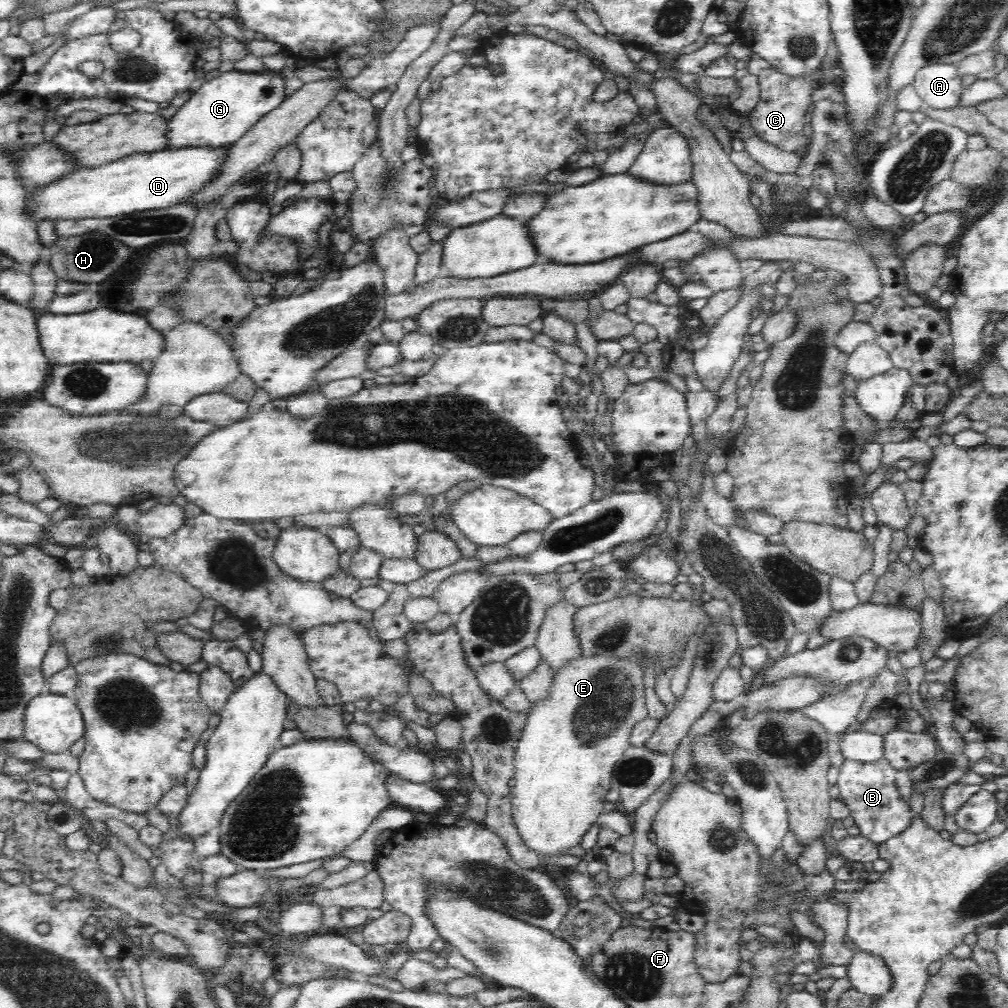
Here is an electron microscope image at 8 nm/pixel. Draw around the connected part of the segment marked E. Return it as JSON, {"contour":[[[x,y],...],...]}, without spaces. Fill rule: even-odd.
{"contour":[[[592,654],[574,658],[572,662],[566,662],[566,666],[562,666],[556,674],[553,674],[552,686],[550,686],[550,694],[546,698],[542,698],[540,702],[532,704],[527,711],[526,724],[522,730],[519,746],[516,750],[514,766],[516,784],[511,788],[511,813],[514,824],[518,829],[520,838],[524,841],[530,850],[543,860],[546,856],[568,856],[568,849],[578,846],[582,842],[582,836],[588,832],[596,824],[598,817],[604,813],[603,803],[606,801],[606,794],[610,790],[611,778],[615,765],[622,758],[624,751],[630,748],[630,733],[634,726],[640,721],[648,717],[647,706],[643,685],[643,669],[633,660],[633,658],[618,658],[614,655]]]}

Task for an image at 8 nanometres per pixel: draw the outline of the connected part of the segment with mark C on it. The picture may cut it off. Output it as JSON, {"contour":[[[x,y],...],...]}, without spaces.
{"contour":[[[754,55],[749,60],[749,73],[759,78],[759,103],[748,113],[751,128],[761,140],[771,145],[776,145],[779,149],[788,152],[798,152],[802,154],[808,148],[811,141],[803,134],[805,125],[805,114],[812,104],[812,94],[821,86],[830,83],[837,84],[842,77],[842,66],[840,62],[834,62],[834,66],[824,72],[820,67],[811,73],[804,73],[798,76],[788,76],[770,67],[762,58]]]}

